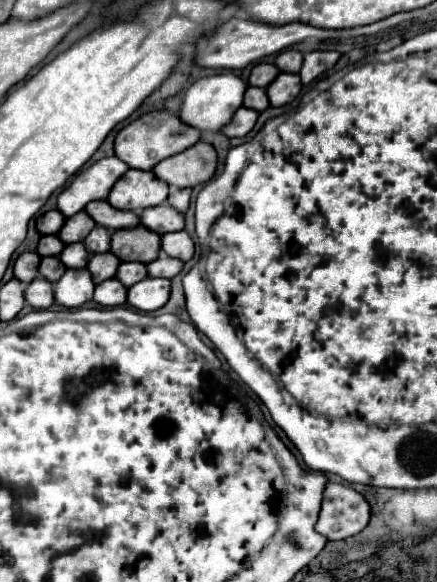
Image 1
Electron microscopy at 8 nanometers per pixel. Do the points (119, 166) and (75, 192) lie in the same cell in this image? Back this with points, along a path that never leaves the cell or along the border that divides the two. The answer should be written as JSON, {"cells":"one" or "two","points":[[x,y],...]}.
{"cells":"one","points":[[104,165]]}

